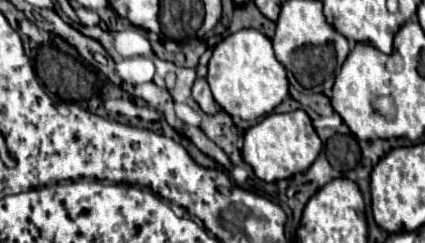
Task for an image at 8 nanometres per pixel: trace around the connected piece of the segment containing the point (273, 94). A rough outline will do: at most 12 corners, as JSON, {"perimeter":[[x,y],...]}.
{"perimeter":[[256,29],[214,47],[220,109],[256,121],[288,97],[284,65]]}

